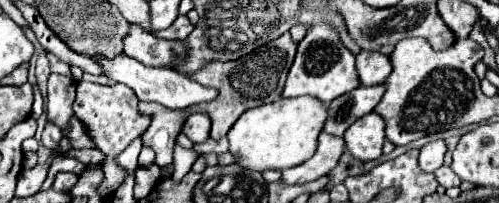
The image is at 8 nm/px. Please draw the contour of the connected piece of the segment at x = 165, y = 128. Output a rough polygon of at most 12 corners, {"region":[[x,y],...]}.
{"region":[[139,102],[141,114],[154,116],[142,141],[156,151],[158,167],[172,165],[182,113]]}

